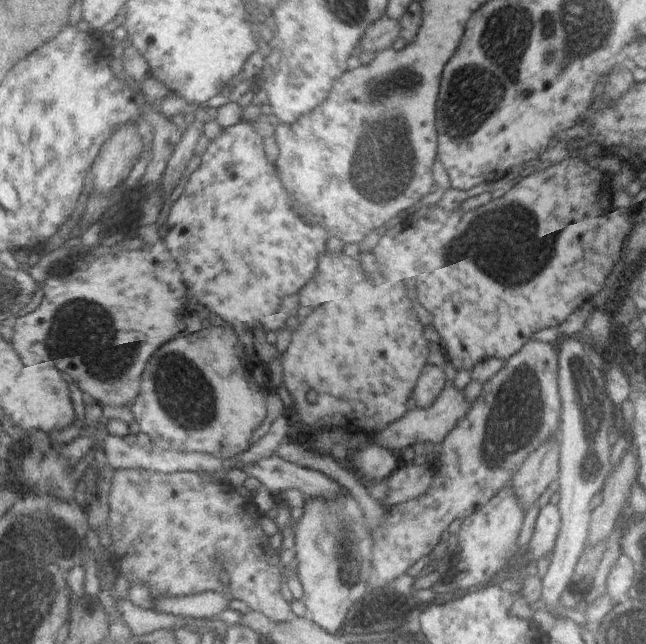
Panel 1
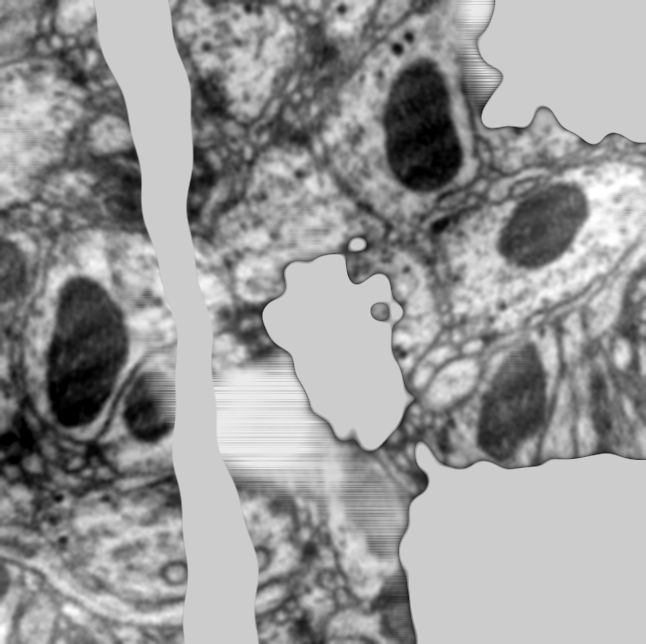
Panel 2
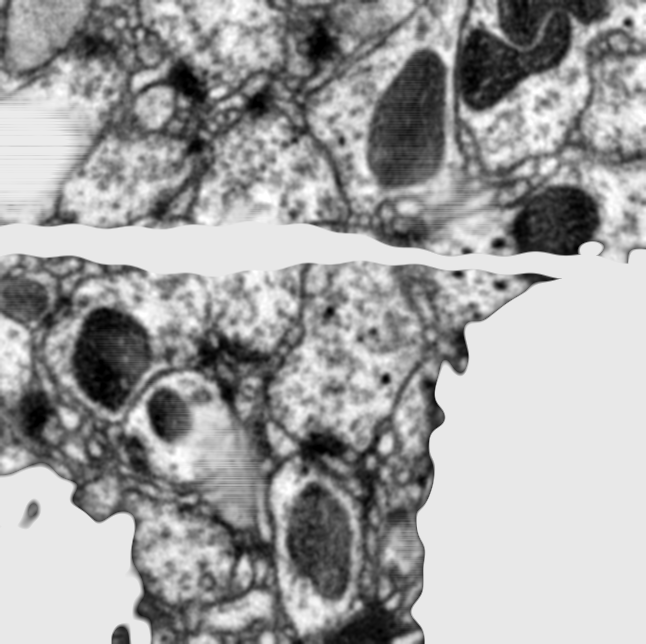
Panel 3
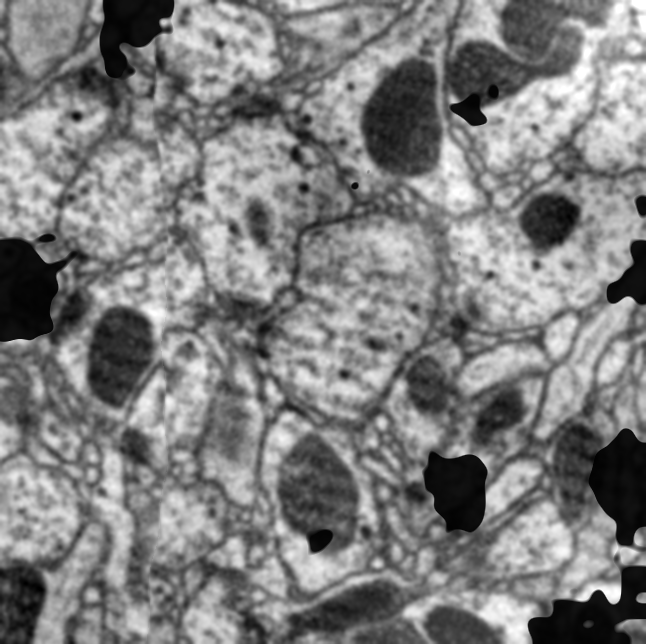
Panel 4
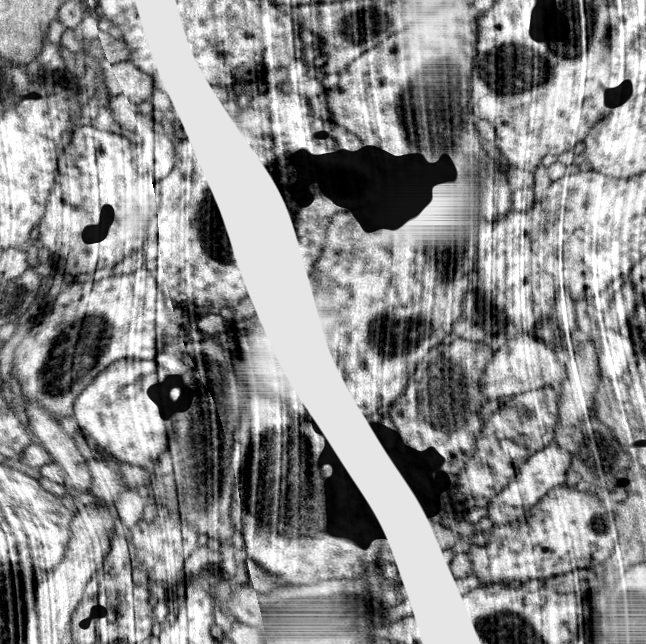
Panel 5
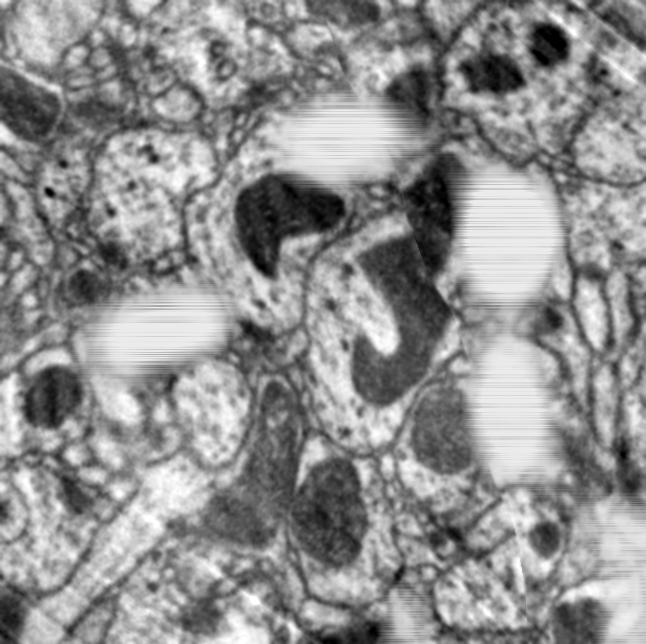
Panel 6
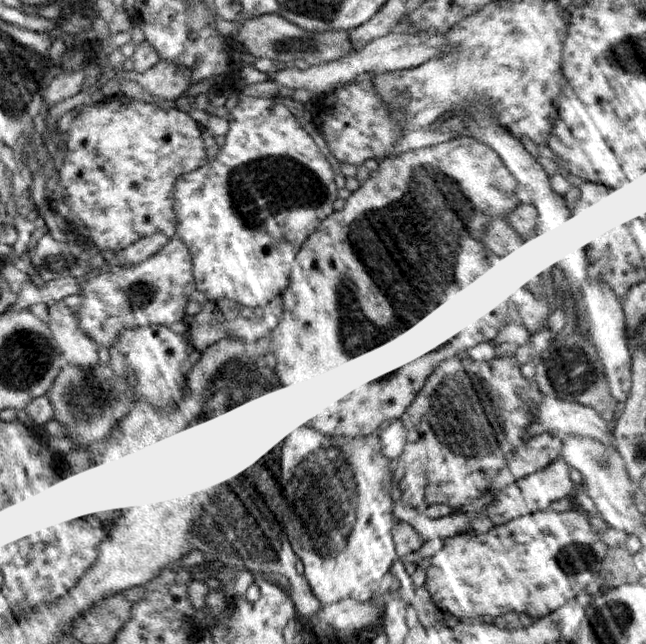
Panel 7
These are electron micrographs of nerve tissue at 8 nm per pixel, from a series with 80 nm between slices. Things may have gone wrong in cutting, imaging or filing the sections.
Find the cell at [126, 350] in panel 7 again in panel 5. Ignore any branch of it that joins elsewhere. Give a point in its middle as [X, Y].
[127, 415]

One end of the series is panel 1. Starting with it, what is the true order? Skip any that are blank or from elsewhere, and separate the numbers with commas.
1, 2, 3, 4, 5, 6, 7

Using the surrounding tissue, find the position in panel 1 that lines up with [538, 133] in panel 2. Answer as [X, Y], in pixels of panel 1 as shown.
[499, 143]

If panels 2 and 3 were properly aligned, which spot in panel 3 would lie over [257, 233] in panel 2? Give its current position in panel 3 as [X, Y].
[234, 198]

